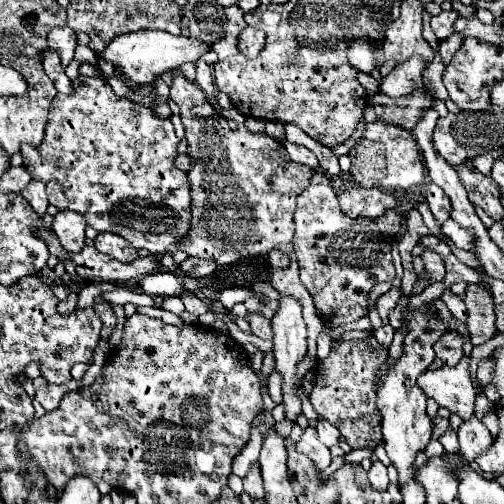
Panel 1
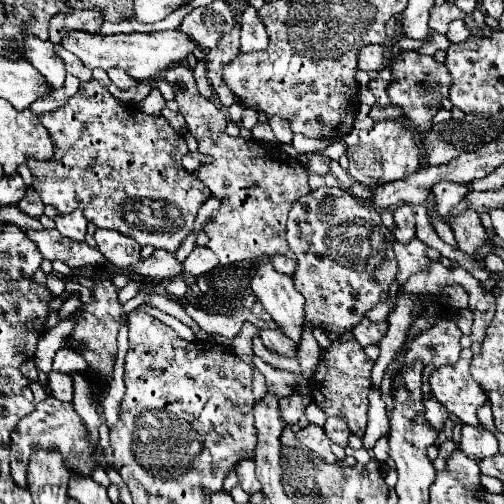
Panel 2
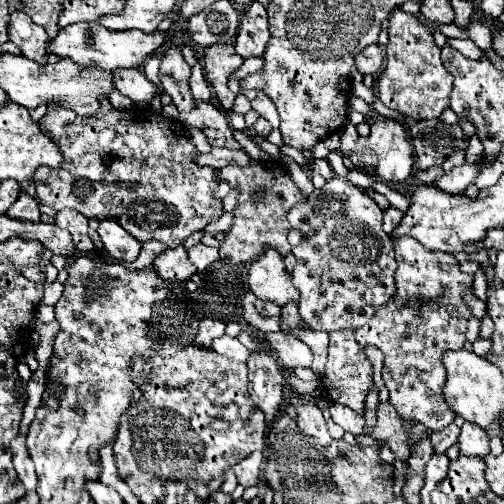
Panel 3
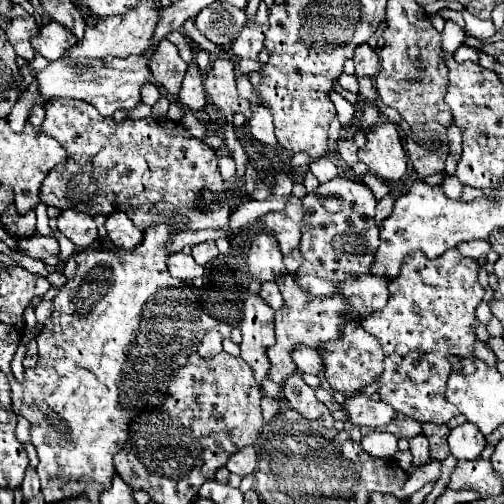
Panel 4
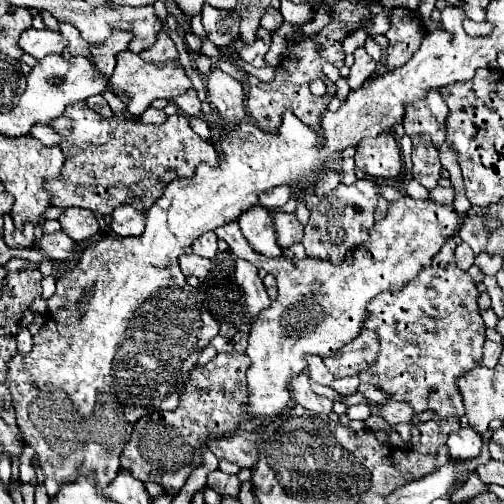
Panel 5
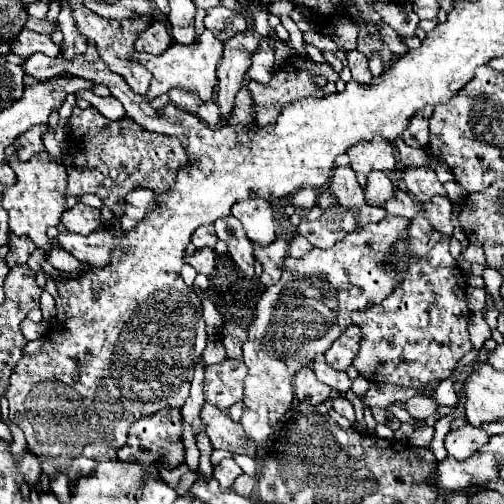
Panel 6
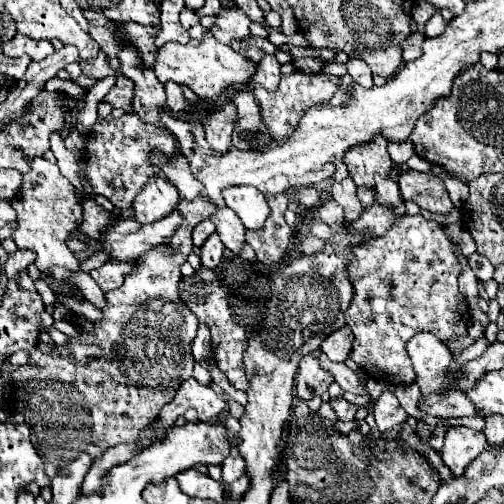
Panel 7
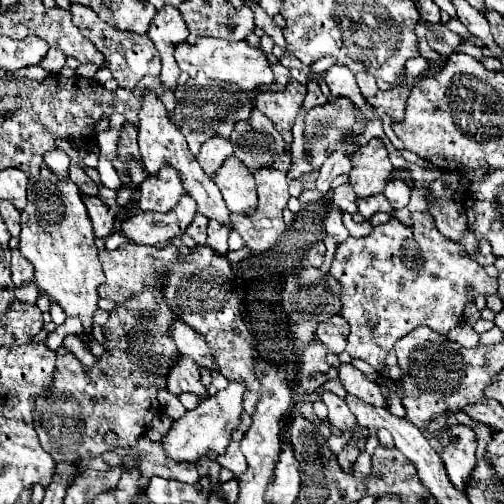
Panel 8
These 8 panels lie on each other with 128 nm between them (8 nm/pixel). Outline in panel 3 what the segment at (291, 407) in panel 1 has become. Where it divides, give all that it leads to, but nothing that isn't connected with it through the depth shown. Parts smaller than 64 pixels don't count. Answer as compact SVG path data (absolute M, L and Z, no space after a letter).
M268 248L256 262L250 266L250 290L256 298L274 302L278 306L298 302L298 292L292 284L292 276L284 266L280 254L274 248Z

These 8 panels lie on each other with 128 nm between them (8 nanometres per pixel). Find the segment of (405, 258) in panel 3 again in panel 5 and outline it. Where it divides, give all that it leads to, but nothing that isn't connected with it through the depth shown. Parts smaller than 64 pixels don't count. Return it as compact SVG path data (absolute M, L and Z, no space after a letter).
M446 240L438 252L438 258L434 258L428 268L424 268L416 278L412 278L404 290L384 292L368 304L368 320L364 322L364 328L374 330L378 334L380 354L378 360L366 372L360 372L358 378L360 382L372 384L374 388L386 392L392 400L412 404L414 416L430 410L440 418L462 418L464 404L456 388L456 380L482 362L486 326L478 312L480 292L470 274L456 266L454 248L456 242Z

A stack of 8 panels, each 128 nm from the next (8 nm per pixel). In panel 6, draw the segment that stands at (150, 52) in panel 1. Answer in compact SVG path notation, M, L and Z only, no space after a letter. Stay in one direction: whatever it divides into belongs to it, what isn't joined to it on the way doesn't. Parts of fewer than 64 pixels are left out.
M24 28L18 34L18 38L16 38L14 46L12 46L12 52L18 54L18 56L22 56L22 58L28 58L28 56L32 56L36 52L42 52L46 56L56 58L60 54L60 46L56 46L52 42L50 34L36 34L36 32Z

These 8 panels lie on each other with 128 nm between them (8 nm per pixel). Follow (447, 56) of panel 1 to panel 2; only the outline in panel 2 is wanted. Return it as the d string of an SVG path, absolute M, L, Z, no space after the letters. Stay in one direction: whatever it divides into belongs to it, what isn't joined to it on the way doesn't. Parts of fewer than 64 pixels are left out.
M454 20L452 24L450 24L450 30L446 32L446 38L450 40L450 42L462 42L462 40L466 40L470 36L470 32L466 30L466 24L462 22L462 20Z

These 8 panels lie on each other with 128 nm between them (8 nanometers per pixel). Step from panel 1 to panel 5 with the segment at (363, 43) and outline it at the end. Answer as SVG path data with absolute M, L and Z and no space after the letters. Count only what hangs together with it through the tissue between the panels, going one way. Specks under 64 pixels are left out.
M356 48L354 58L356 58L356 62L354 62L354 66L350 68L350 76L348 76L348 86L350 86L350 90L360 88L360 86L362 86L366 80L370 80L370 78L374 76L374 72L376 72L376 62L366 54L364 48Z

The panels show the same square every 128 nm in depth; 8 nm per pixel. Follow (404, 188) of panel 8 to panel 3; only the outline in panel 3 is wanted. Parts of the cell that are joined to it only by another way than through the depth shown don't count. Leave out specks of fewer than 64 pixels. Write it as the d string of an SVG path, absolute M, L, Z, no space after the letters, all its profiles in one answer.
M332 178L328 180L322 188L316 188L310 196L306 196L300 204L294 204L288 212L288 222L290 222L290 232L288 232L288 242L292 246L292 254L296 256L296 266L294 266L294 272L292 272L292 282L294 286L298 288L300 292L300 304L298 304L298 310L300 310L300 316L302 320L312 328L312 330L322 330L322 332L334 332L334 330L344 330L344 328L350 328L350 330L356 330L360 326L364 326L376 312L376 308L380 308L382 304L386 304L392 294L396 292L396 286L394 286L394 272L396 272L396 260L394 260L394 248L392 248L392 240L390 236L382 230L382 210L378 208L378 204L362 190L358 190L356 186L348 184L344 178Z

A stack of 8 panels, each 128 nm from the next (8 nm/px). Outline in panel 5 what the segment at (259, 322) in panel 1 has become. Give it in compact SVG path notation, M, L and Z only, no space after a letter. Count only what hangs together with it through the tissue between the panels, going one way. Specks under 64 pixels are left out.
M308 354L308 356L306 356L306 362L308 362L306 370L308 370L308 376L310 376L312 380L316 380L316 382L320 382L320 384L324 384L324 386L328 386L328 384L334 380L334 376L330 374L330 370L322 364L322 358L320 358L320 356Z

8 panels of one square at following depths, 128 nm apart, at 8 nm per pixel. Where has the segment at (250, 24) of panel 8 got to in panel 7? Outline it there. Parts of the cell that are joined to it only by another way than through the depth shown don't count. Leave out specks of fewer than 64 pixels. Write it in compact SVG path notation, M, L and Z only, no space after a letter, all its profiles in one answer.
M234 8L234 10L216 12L216 22L210 30L218 42L230 44L232 40L246 38L250 34L248 26L250 26L250 18L244 14L244 10Z

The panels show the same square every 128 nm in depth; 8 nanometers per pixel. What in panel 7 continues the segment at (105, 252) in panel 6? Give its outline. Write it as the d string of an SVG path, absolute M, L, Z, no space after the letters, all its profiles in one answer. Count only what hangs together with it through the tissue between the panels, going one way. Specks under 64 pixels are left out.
M174 210L166 218L140 226L136 220L118 220L110 226L100 242L100 248L108 254L108 260L136 260L146 250L162 244L180 226L182 216Z

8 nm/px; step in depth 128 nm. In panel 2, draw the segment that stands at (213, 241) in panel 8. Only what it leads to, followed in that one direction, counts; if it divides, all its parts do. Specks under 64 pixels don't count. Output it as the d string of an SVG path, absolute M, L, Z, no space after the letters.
M154 250L152 256L148 256L146 260L140 260L128 272L144 276L146 280L152 280L152 282L162 282L162 280L172 280L180 276L182 264L176 262L174 254L164 250Z

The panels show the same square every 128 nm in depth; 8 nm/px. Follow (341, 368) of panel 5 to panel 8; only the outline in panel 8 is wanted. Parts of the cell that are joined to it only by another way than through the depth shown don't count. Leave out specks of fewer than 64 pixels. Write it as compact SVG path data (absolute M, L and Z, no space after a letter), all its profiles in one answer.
M332 316L328 322L320 324L316 330L318 340L332 352L332 354L342 354L346 348L346 338L348 338L348 322L342 316Z

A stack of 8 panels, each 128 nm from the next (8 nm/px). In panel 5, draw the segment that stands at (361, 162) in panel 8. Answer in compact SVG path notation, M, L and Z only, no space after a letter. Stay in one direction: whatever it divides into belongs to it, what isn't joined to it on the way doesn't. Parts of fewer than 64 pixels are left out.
M392 132L362 140L354 160L372 178L398 178L402 172L400 148Z

